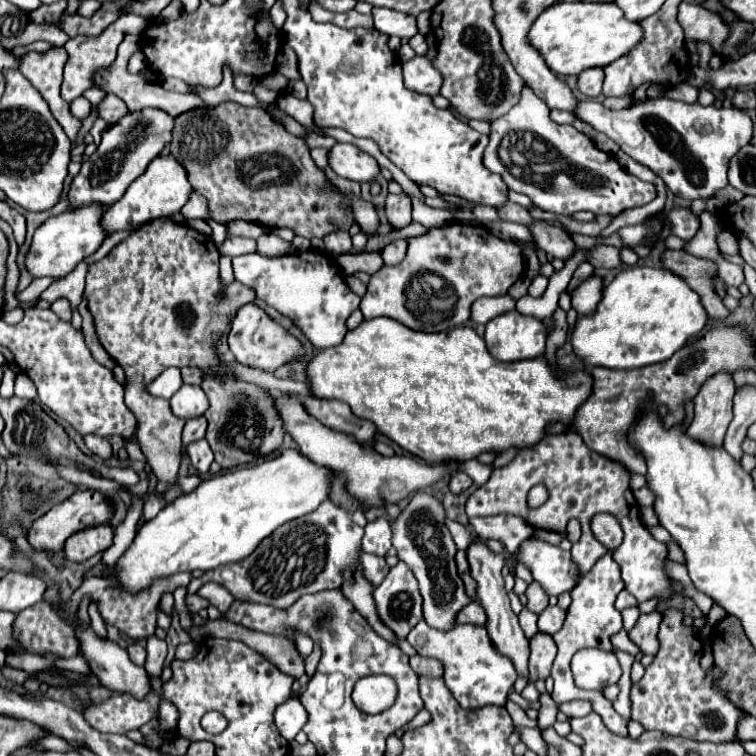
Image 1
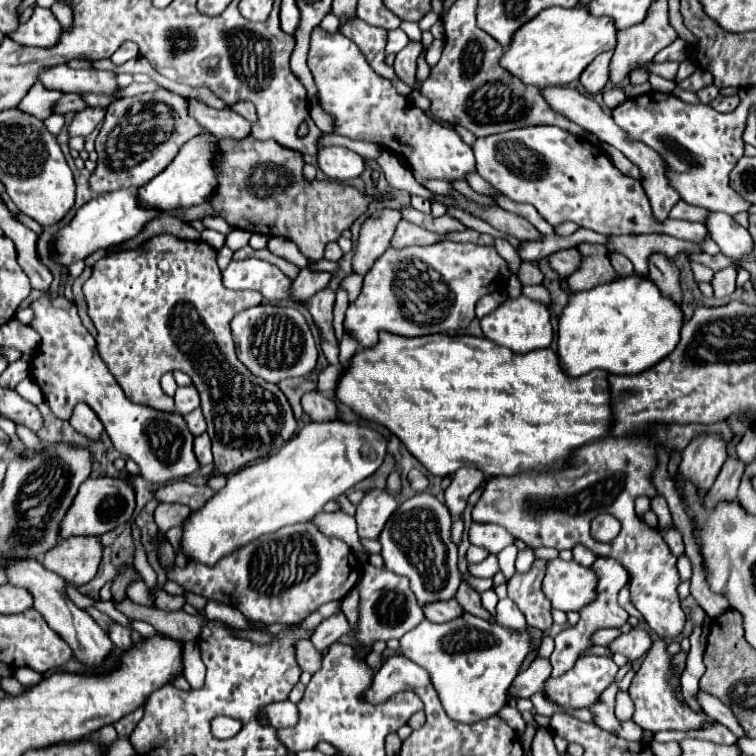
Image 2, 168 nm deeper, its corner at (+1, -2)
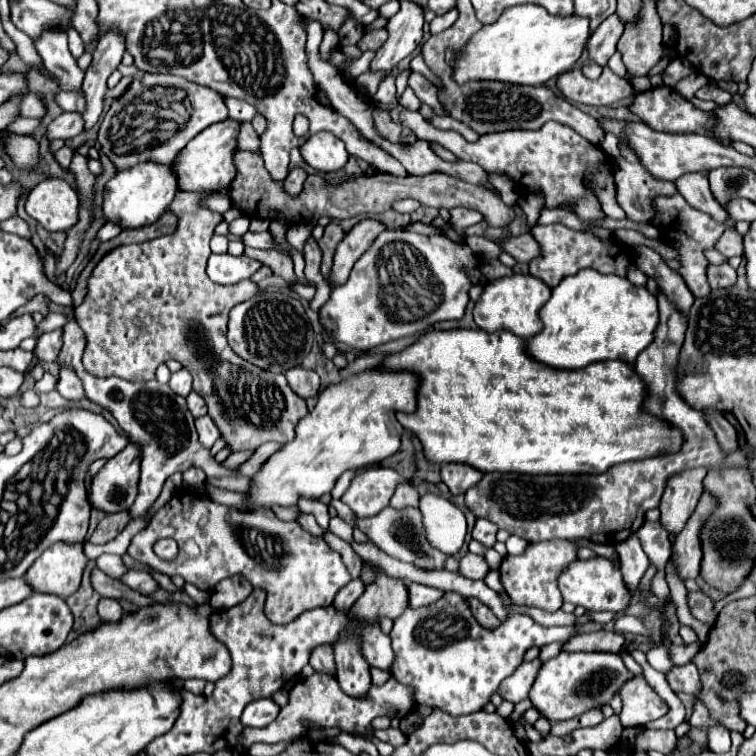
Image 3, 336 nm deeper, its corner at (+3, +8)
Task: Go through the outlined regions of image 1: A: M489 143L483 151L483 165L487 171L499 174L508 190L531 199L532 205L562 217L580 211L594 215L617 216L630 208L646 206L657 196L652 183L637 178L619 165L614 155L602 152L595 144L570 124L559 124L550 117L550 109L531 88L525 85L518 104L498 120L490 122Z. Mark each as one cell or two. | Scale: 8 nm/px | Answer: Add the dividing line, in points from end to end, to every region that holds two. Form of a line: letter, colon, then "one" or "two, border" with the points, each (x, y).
A: one

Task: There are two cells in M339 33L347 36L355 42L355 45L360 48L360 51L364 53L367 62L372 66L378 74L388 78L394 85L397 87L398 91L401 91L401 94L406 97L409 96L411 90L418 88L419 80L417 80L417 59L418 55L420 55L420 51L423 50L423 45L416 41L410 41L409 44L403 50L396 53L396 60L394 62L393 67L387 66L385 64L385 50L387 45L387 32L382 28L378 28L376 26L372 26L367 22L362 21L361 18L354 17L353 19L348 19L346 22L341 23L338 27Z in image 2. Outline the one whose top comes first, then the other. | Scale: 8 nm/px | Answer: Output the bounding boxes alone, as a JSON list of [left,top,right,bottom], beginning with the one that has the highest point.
[[338,17,411,97],[393,41,423,90]]

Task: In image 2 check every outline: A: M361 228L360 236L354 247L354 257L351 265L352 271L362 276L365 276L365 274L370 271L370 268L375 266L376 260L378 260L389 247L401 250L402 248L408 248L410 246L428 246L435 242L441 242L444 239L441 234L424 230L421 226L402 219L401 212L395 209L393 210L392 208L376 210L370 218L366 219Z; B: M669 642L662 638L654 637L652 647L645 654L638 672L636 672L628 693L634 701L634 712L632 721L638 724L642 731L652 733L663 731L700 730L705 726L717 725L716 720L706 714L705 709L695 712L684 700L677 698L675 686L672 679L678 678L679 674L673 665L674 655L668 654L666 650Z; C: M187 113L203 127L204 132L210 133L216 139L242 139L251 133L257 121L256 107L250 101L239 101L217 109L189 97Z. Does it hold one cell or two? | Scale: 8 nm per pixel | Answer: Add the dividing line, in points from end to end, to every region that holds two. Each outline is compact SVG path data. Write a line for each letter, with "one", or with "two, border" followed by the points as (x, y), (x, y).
A: two, border (403, 219), (396, 226), (390, 240), (391, 246)
B: one
C: two, border (229, 106), (242, 115), (254, 124)

